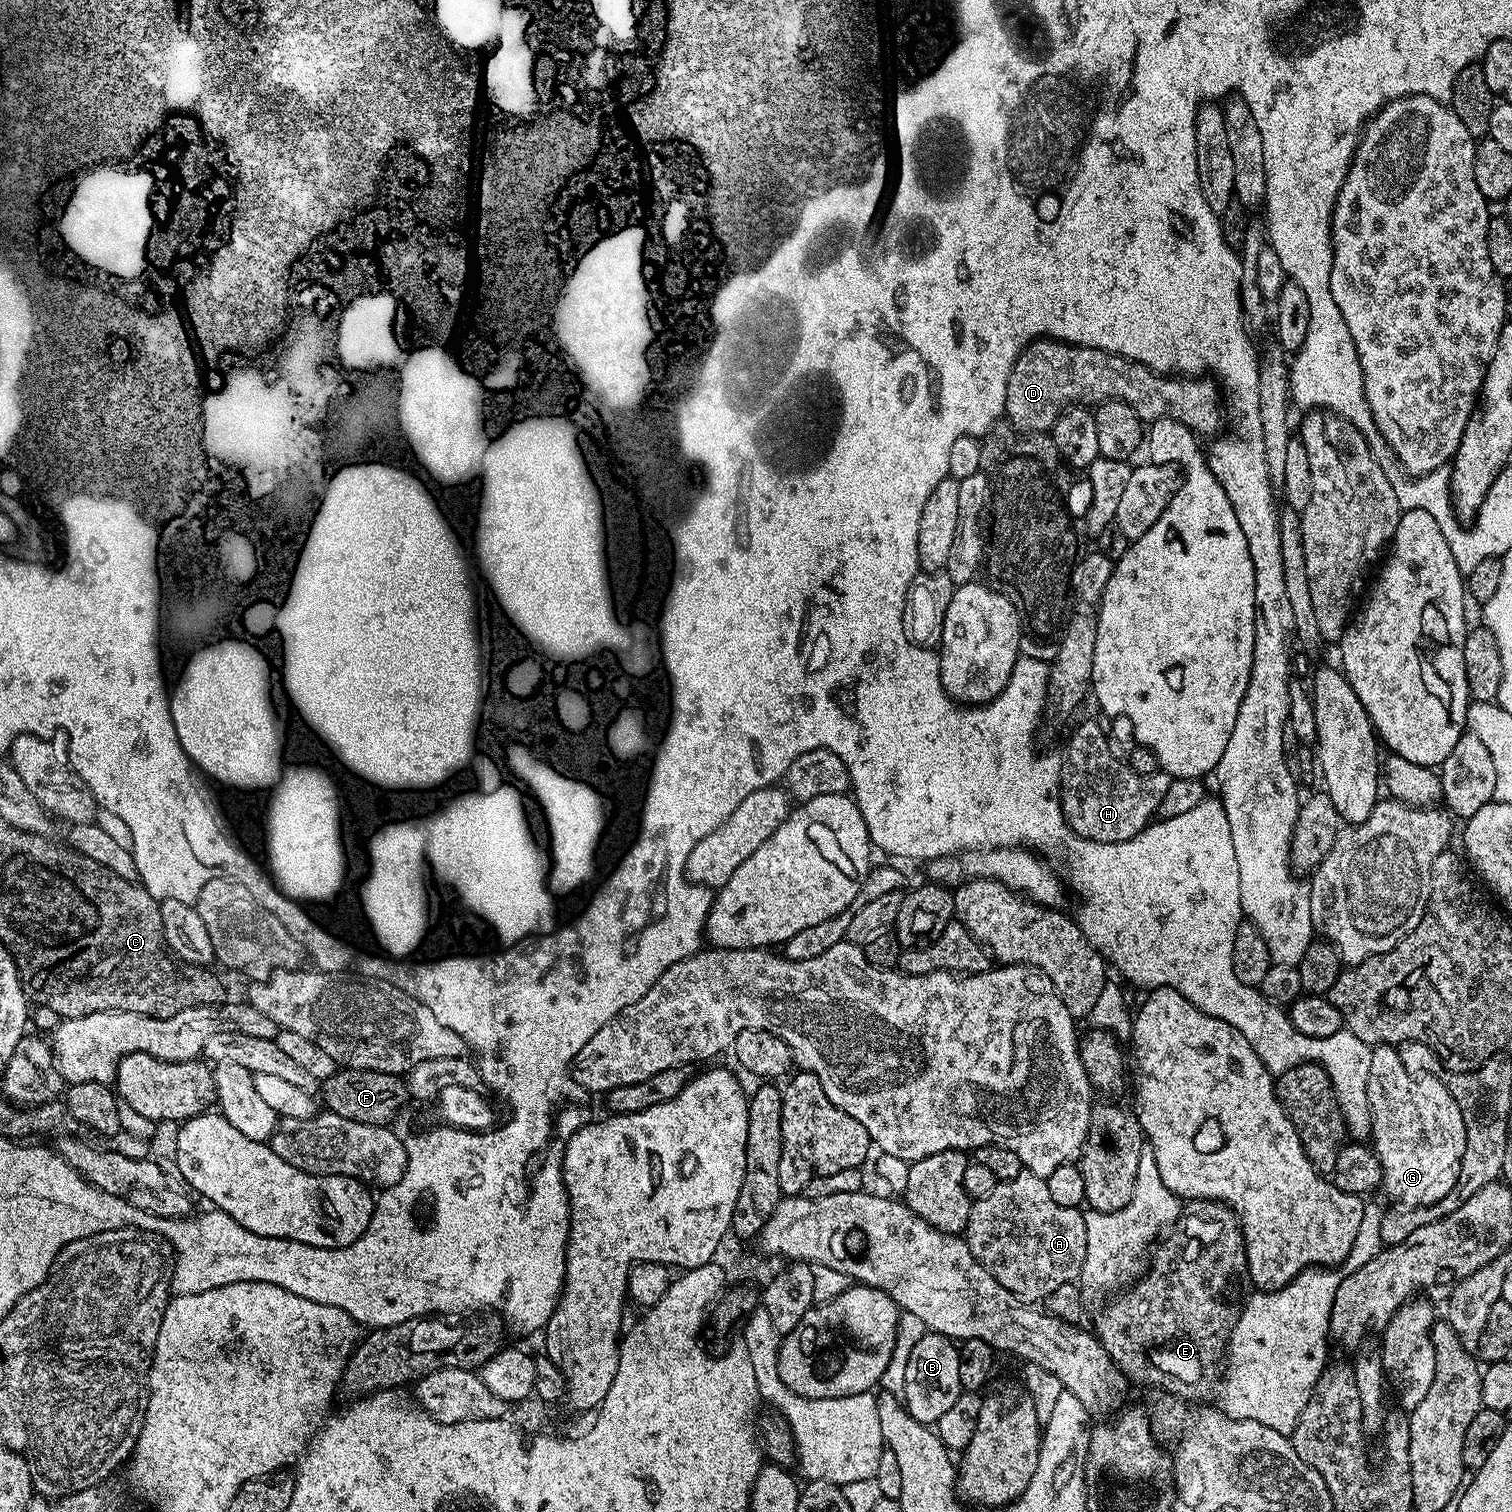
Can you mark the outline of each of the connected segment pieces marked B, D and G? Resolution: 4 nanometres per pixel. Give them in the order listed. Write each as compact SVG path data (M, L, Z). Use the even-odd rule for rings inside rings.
M925 1331L918 1346L914 1346L910 1353L910 1362L906 1365L906 1386L902 1397L904 1407L915 1420L932 1426L938 1418L942 1418L942 1414L946 1414L946 1410L950 1410L950 1406L954 1406L961 1391L958 1382L957 1345L946 1336Z
M1051 338L1035 340L1014 362L1014 370L1010 370L1010 378L1006 382L1004 416L1017 433L1044 434L1056 425L1056 419L1066 409L1095 406L1105 400L1130 405L1142 422L1169 416L1201 437L1212 438L1219 433L1216 431L1220 428L1222 392L1215 379L1164 375L1144 364L1097 348L1064 344Z
M1378 1044L1372 1049L1366 1094L1372 1119L1370 1144L1380 1159L1384 1175L1382 1192L1390 1199L1405 1204L1405 1209L1408 1210L1437 1204L1454 1189L1458 1179L1459 1163L1462 1162L1462 1154L1466 1147L1466 1122L1463 1121L1462 1110L1458 1110L1458 1102L1454 1102L1450 1090L1446 1090L1446 1086L1442 1086L1442 1082L1438 1082L1434 1077L1417 1078L1413 1069L1402 1063L1398 1048L1390 1044Z

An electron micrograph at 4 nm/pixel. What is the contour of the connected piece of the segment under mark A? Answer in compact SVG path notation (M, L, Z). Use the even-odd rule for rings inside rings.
M1027 1170L1012 1180L1012 1186L1008 1186L1008 1180L1006 1188L997 1183L981 1200L973 1203L966 1239L968 1249L981 1266L1003 1288L1025 1302L1043 1302L1058 1286L1073 1283L1086 1258L1084 1212L1080 1208L1058 1206L1058 1202L1050 1198L1047 1179ZM1026 1190L1038 1190L1038 1196L1030 1196L1038 1200L1024 1200Z

